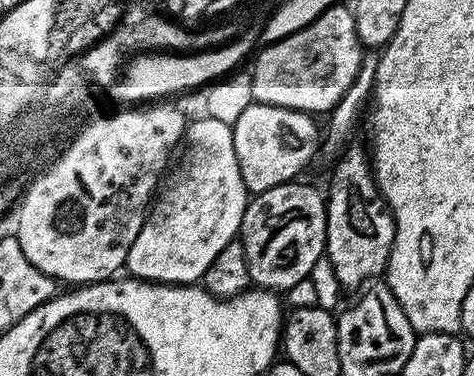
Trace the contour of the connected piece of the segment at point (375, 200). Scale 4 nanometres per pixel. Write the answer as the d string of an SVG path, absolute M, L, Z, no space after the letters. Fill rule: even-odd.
M354 142L341 153L341 156L342 161L335 166L334 173L330 176L330 192L328 191L326 196L326 251L324 256L330 262L333 279L339 280L346 288L358 290L367 282L381 277L386 271L394 241L394 216L390 212L389 204L382 196L382 191L374 182L371 153L367 149L365 152L357 142Z

